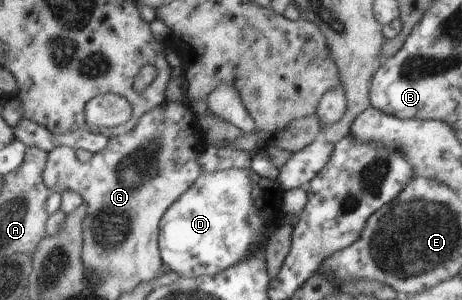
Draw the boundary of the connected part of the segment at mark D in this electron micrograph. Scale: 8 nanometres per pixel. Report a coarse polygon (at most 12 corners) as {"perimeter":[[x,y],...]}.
{"perimeter":[[250,168],[202,173],[158,246],[181,278],[215,276],[279,224],[285,191]]}

